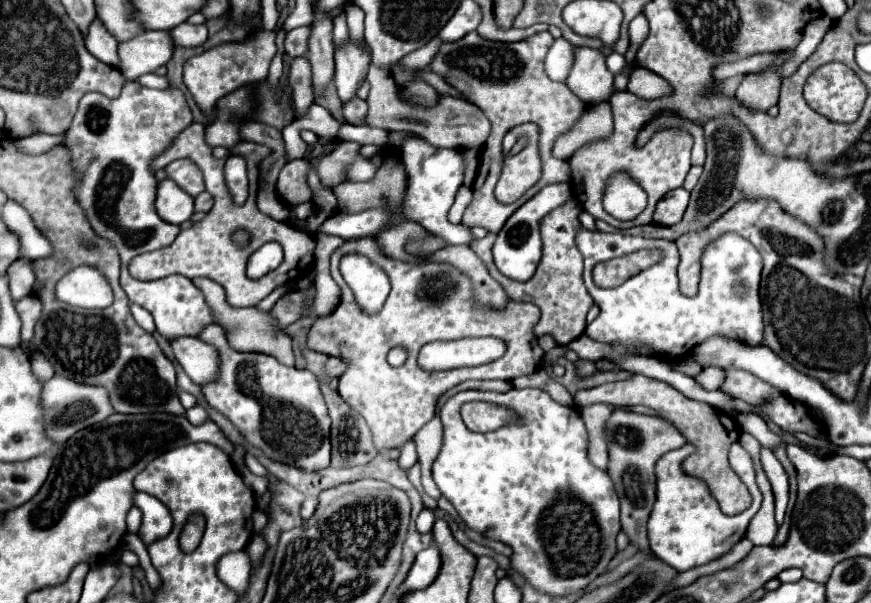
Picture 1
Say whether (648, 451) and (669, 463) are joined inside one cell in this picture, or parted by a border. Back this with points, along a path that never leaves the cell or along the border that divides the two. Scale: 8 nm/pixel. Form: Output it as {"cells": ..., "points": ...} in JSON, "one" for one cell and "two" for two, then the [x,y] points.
{"cells":"two","points":[[656,498],[657,478],[655,467],[658,460],[664,454],[680,449],[687,443]]}

